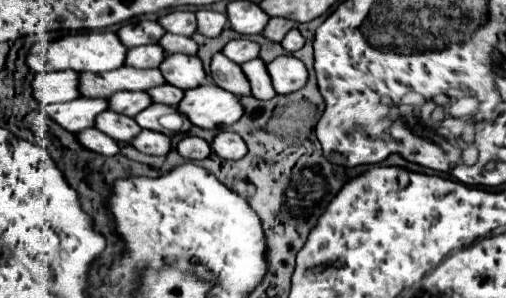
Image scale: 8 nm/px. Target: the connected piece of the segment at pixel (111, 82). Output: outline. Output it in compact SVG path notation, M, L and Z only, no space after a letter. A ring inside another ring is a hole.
M120 66L104 74L82 72L80 74L80 92L90 98L98 98L98 96L110 98L114 92L120 92L120 90L150 90L164 82L166 80L158 68L138 70L130 66Z

